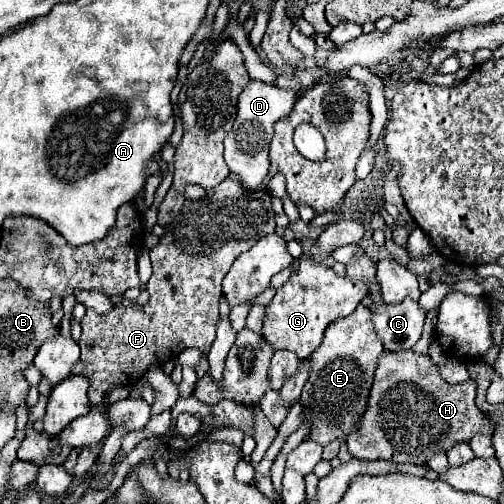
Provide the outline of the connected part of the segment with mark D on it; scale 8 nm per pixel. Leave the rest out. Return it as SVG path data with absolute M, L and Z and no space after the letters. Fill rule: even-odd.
M252 80L244 88L244 92L238 96L238 114L236 114L232 130L224 138L224 160L230 172L238 176L238 180L248 190L256 190L262 184L264 176L268 174L268 166L270 166L268 146L272 142L274 124L292 112L292 106L296 104L296 100L298 100L296 90L276 88L260 80Z

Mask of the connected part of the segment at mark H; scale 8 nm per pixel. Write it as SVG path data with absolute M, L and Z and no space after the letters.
M382 352L370 390L368 410L360 430L346 440L348 450L360 460L392 460L426 464L436 452L446 452L456 442L468 442L474 434L490 434L484 414L474 404L476 382L450 386L432 366L428 356L410 352Z

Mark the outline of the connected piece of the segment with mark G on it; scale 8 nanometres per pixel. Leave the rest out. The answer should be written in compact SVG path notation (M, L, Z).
M304 250L298 258L298 268L288 282L276 290L276 296L266 306L262 336L276 350L290 350L304 360L316 350L316 346L320 346L328 324L352 314L364 296L368 296L366 282L340 274L324 274L324 264L316 262L310 252Z

